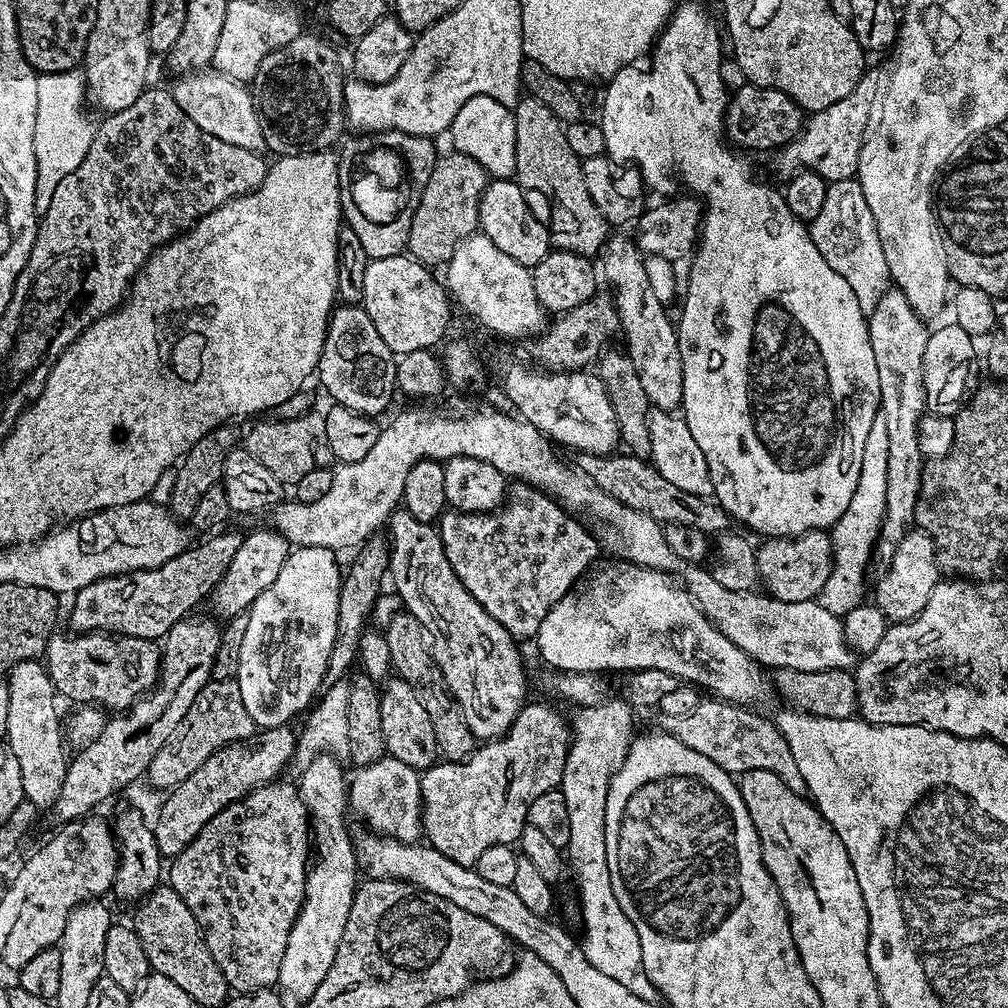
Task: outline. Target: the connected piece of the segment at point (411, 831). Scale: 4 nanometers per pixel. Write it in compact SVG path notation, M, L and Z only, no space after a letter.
M385 755L378 762L359 769L351 777L348 802L353 813L357 812L368 823L371 831L401 840L403 844L419 841L424 826L424 803L420 789L421 773L415 768Z

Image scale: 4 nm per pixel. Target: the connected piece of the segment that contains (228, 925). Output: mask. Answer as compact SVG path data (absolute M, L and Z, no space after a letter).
M273 782L262 785L260 788L254 789L248 796L244 796L241 800L235 801L233 804L222 809L220 813L215 814L214 818L210 818L202 826L200 833L181 853L171 857L169 864L172 865L169 868L167 865L166 868L167 883L176 891L178 898L182 898L182 902L186 902L186 906L190 906L190 914L194 914L198 926L203 931L206 946L210 950L210 954L214 954L214 962L218 962L218 970L222 970L222 978L226 978L229 989L236 994L257 992L263 988L272 988L276 984L276 979L282 966L282 954L286 954L286 938L290 938L290 930L298 918L300 907L304 901L304 887L306 886L306 878L308 877L306 865L310 860L309 853L308 856L304 853L304 844L306 848L308 808L302 802L300 789L295 783L282 783Z

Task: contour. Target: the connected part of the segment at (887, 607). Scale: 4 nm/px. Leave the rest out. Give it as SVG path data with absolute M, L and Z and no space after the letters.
M909 530L898 542L898 550L894 550L894 558L883 569L880 581L876 584L874 603L892 622L913 620L930 602L930 590L942 578L942 573L936 565L936 547L930 534L919 530Z

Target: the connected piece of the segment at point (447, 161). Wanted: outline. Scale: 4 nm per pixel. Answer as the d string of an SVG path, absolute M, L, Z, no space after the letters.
M455 150L449 153L437 157L408 235L407 253L431 268L445 267L460 244L479 229L478 206L488 181L487 172L474 158Z

